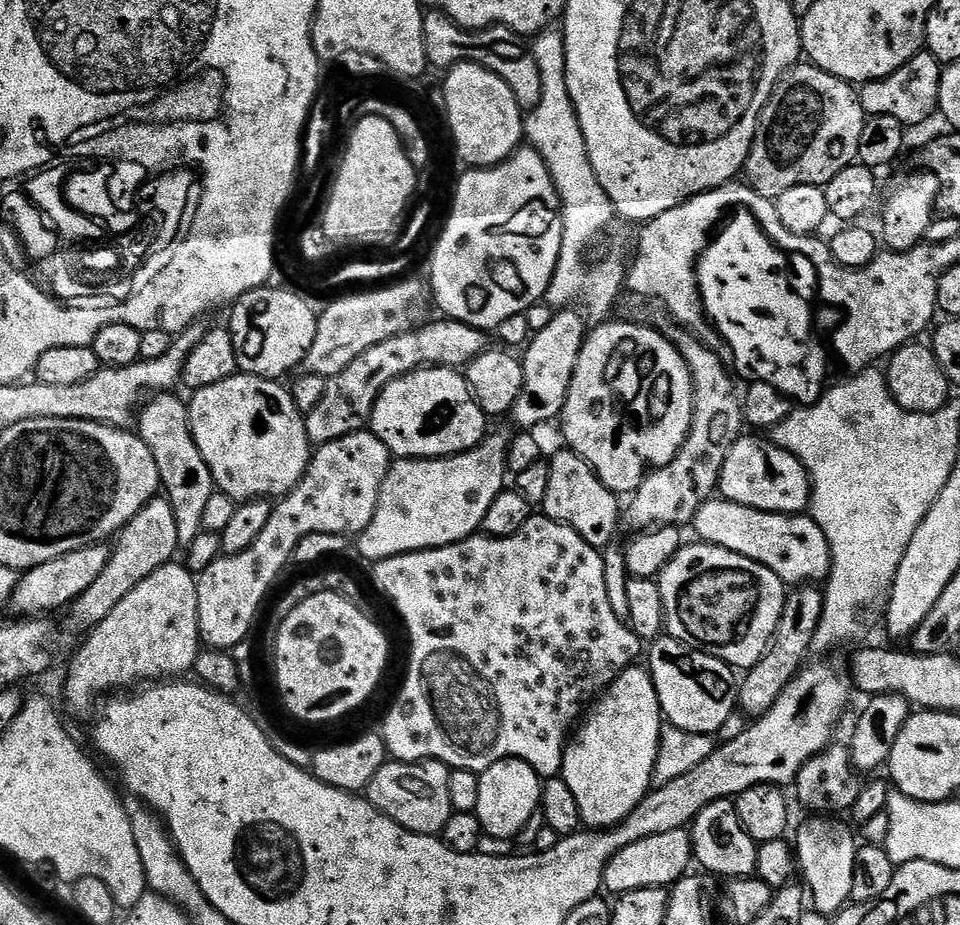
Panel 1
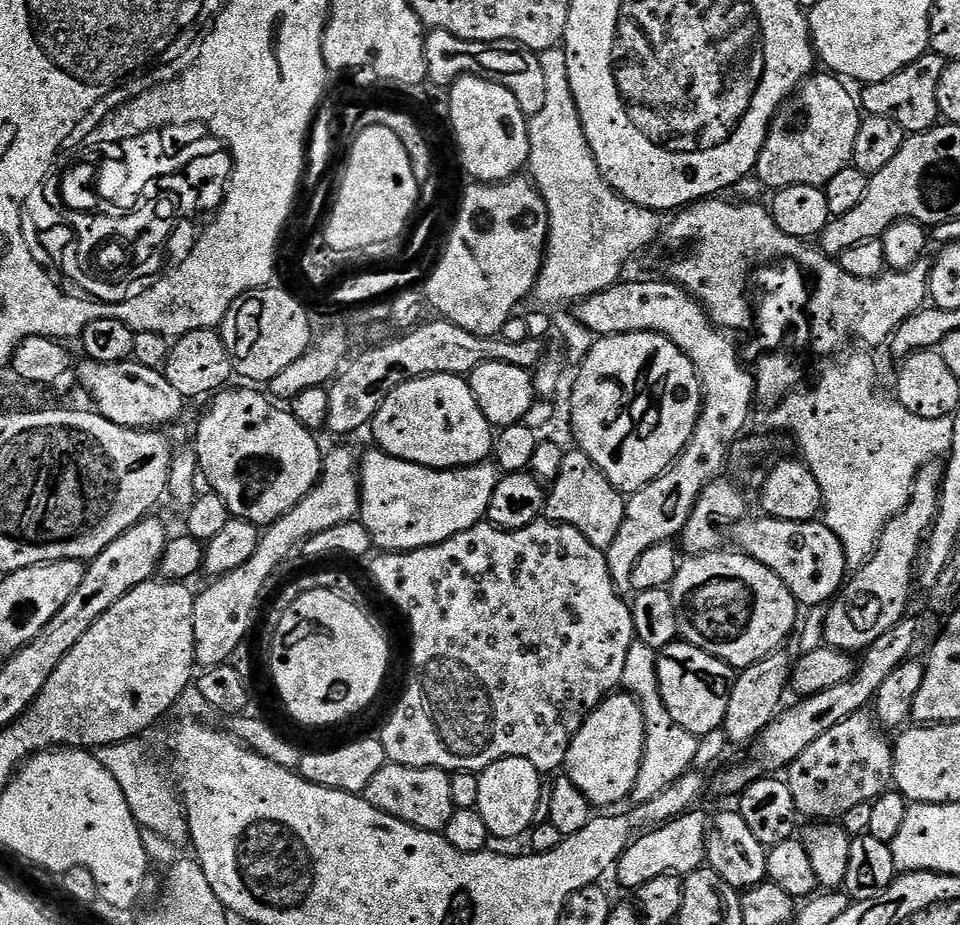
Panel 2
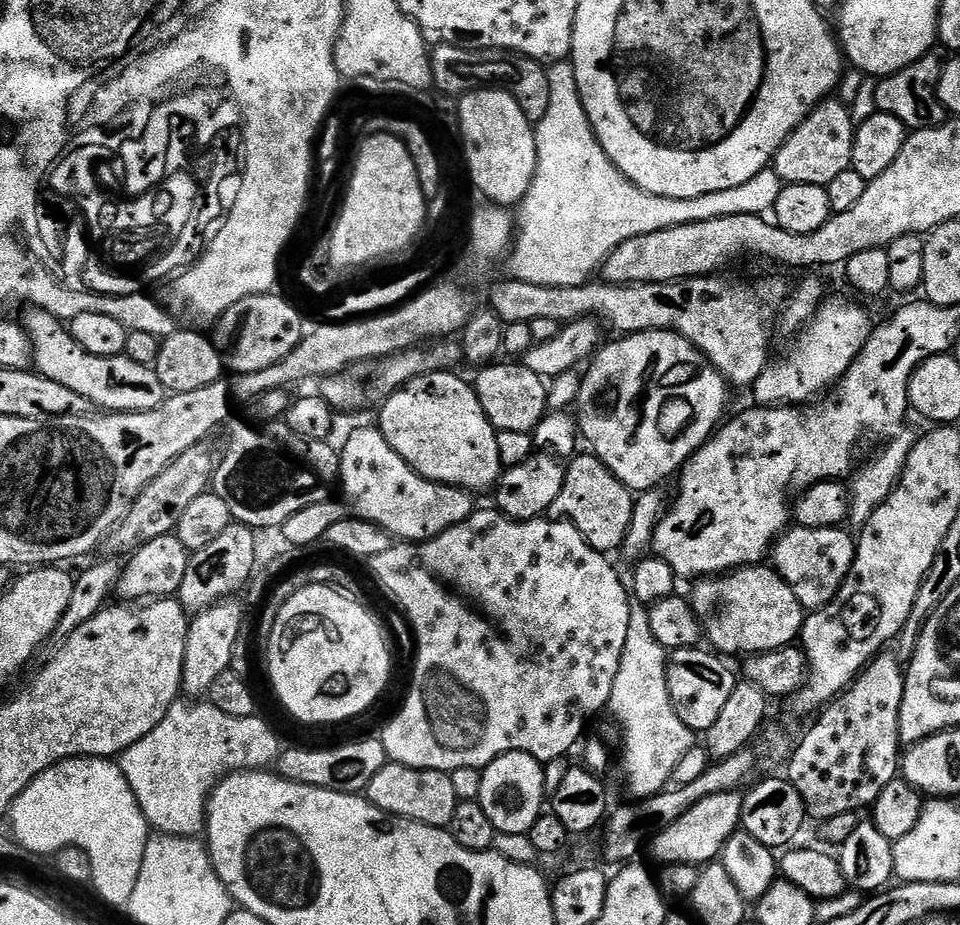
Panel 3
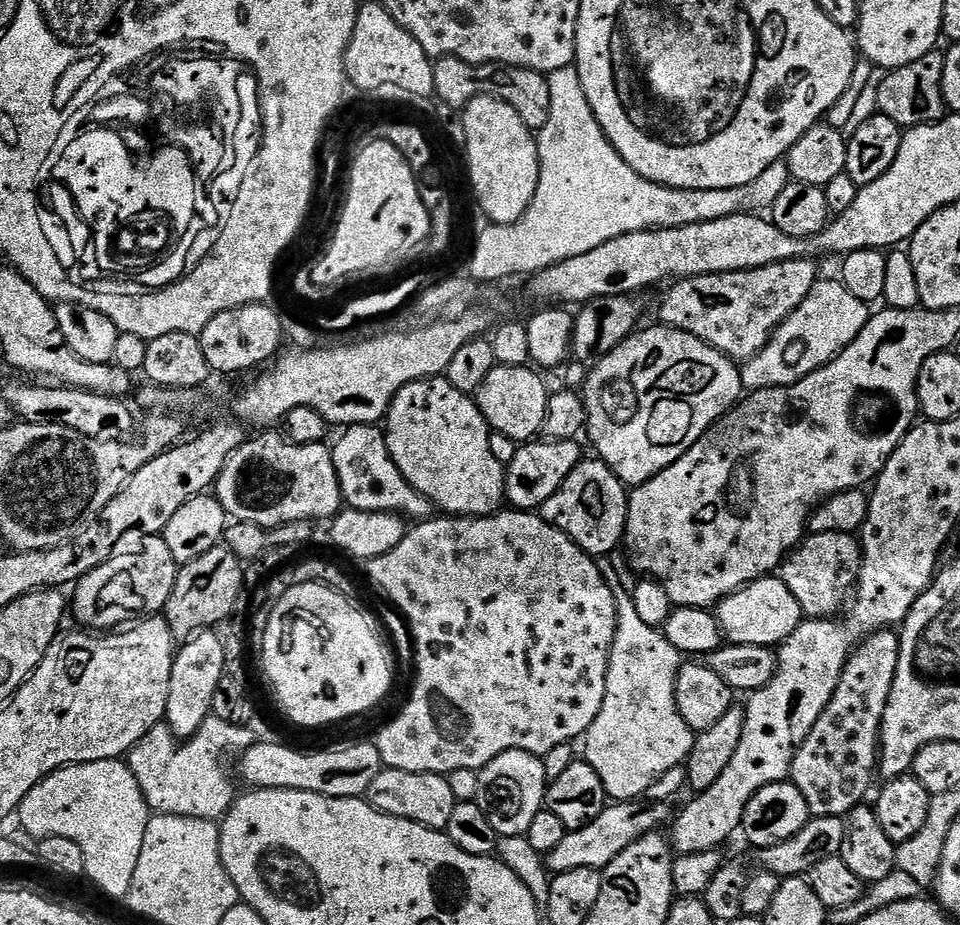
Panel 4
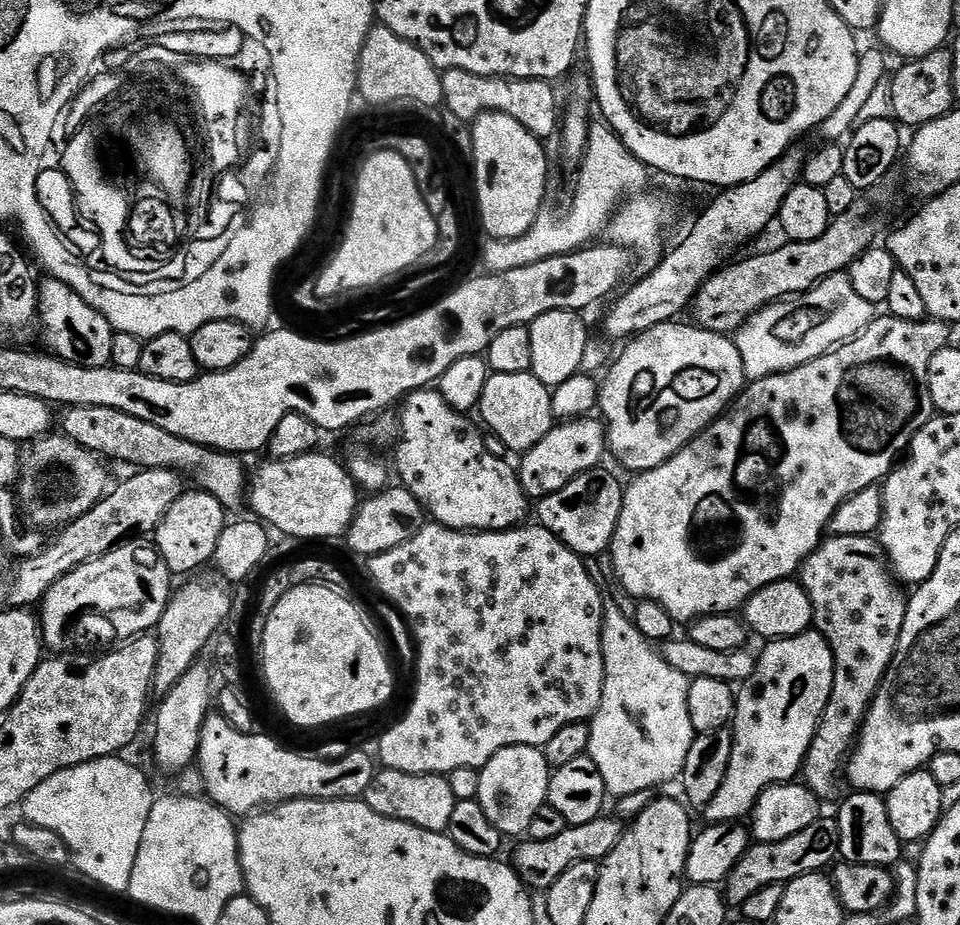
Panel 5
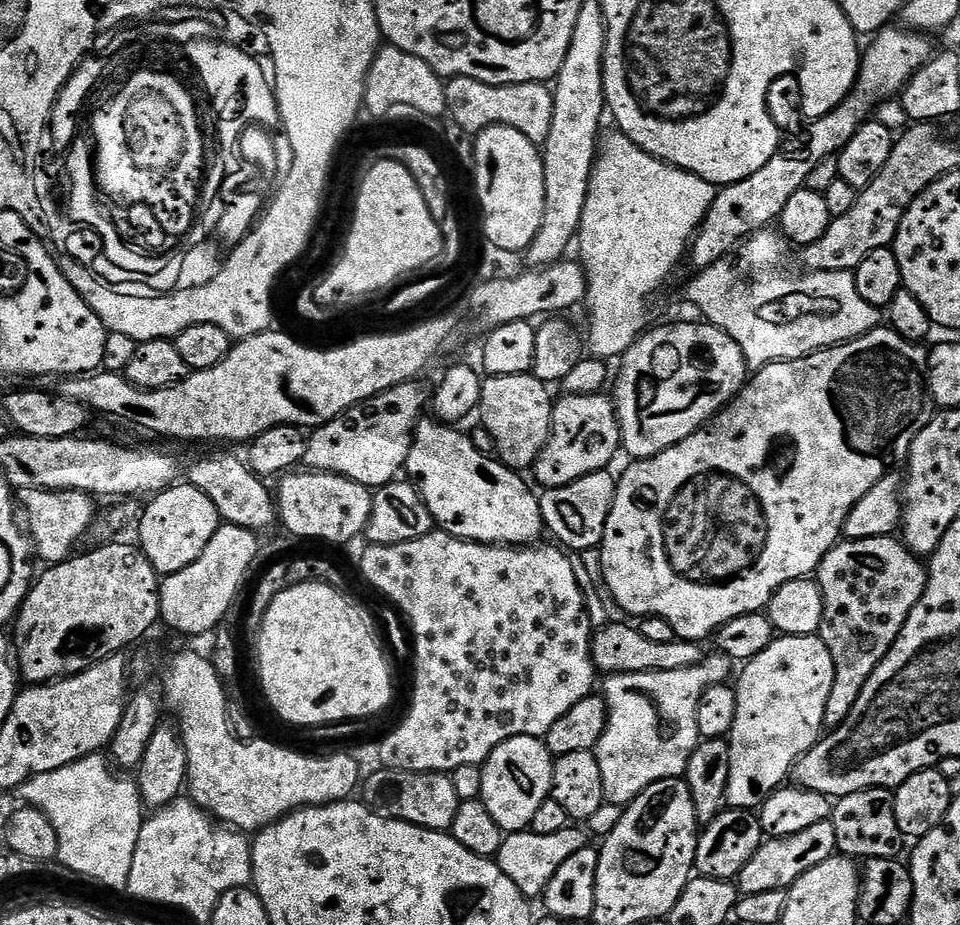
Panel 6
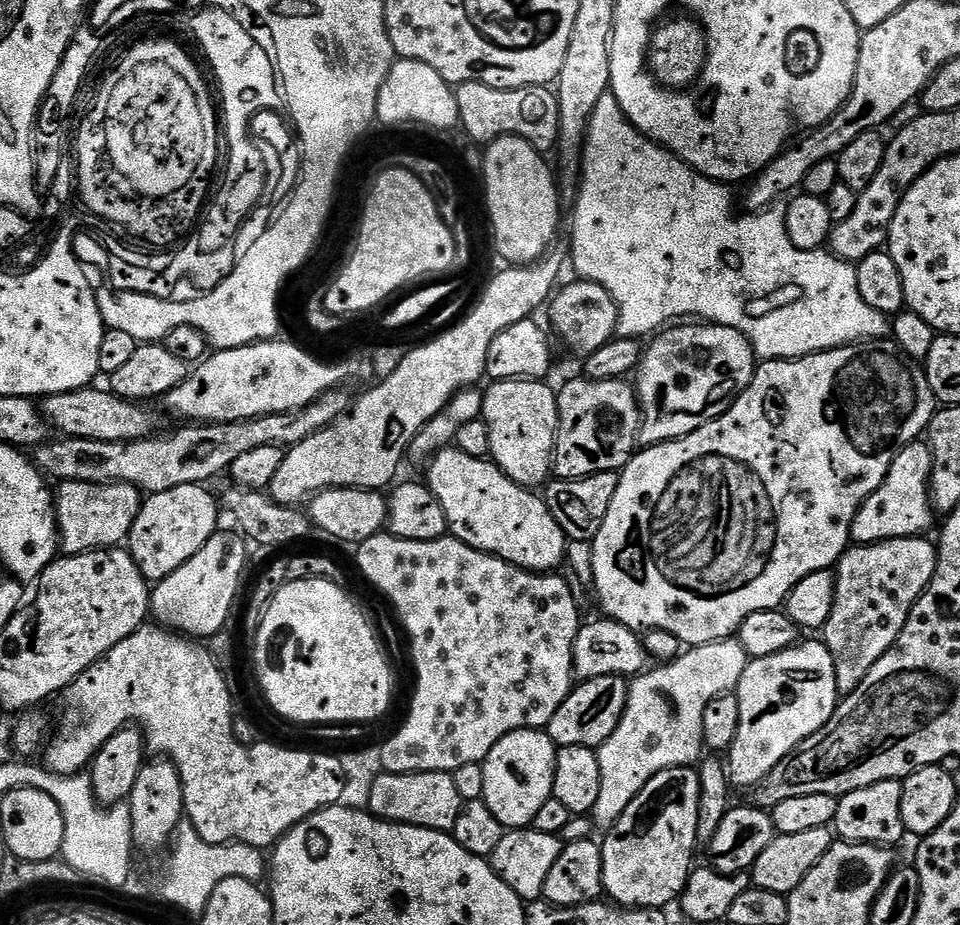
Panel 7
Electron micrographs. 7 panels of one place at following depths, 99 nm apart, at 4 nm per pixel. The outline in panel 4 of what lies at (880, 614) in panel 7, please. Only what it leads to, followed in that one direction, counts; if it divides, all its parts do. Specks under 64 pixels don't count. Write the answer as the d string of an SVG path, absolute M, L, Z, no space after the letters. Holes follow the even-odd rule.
M847 532L812 534L788 553L782 565L782 579L790 594L798 598L798 606L805 617L826 620L837 615L848 591L857 587L861 563L862 548L855 535ZM895 631L876 632L869 640L862 640L844 664L826 710L822 710L792 759L790 782L802 790L802 798L806 798L813 817L847 817L865 803L864 795L873 791L872 779L878 776L880 723L898 670L900 637Z

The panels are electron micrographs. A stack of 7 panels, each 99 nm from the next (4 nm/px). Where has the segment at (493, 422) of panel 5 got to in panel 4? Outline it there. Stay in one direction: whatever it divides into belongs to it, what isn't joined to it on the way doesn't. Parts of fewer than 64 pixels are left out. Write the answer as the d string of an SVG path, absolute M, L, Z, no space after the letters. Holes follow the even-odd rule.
M497 366L490 370L490 374L486 374L486 378L474 393L474 399L492 432L517 442L532 442L541 435L550 392L549 389L544 389L544 380L539 375L543 376L528 366Z

